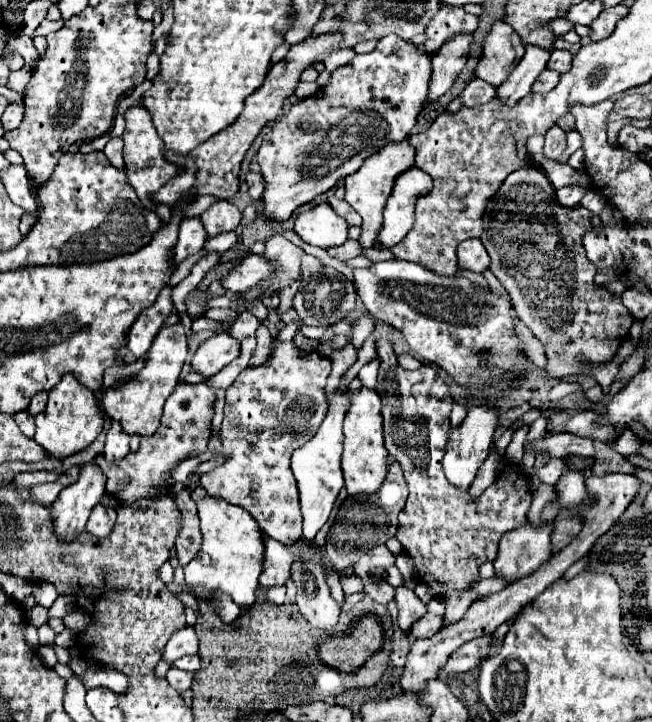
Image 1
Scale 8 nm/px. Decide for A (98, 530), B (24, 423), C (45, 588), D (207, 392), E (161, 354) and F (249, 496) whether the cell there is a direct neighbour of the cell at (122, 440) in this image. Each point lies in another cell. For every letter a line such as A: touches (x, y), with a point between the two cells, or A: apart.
A: apart
B: apart
C: apart
D: touches (114, 459)
E: touches (120, 425)
F: apart

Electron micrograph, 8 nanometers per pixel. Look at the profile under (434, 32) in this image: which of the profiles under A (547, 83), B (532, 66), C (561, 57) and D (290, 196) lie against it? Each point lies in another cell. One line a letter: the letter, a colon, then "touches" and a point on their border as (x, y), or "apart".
A: apart
B: apart
C: apart
D: touches (426, 50)

